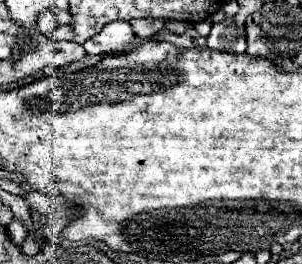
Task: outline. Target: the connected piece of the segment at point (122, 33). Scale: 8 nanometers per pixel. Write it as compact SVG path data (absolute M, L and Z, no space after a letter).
M110 22L106 24L96 36L86 40L82 46L86 54L116 54L124 52L124 48L130 48L136 40L132 26L128 22Z

